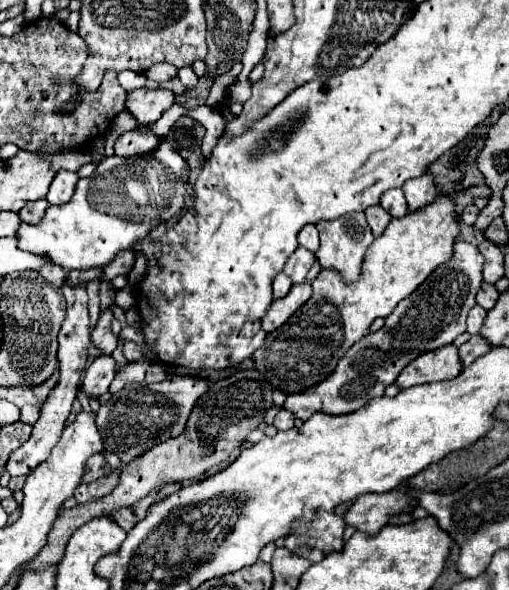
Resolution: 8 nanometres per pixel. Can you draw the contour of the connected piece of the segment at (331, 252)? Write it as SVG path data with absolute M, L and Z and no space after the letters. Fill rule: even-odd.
M348 213L334 221L320 221L320 223L316 223L316 227L320 231L320 249L316 251L316 259L320 261L320 265L326 269L338 269L346 283L360 279L364 253L374 241L374 235L366 223L366 215L364 213Z

